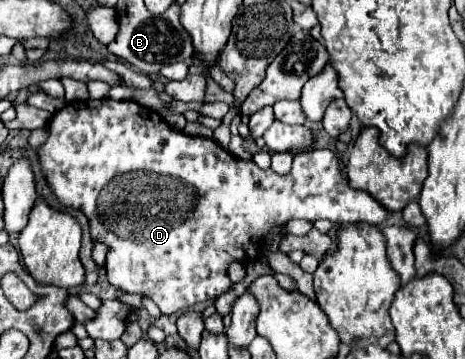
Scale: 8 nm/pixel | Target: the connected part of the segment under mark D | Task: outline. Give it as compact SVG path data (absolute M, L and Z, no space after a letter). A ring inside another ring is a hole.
M88 99L88 101L72 101L66 103L64 109L56 111L50 121L48 121L48 129L50 129L50 137L46 139L44 145L38 147L38 161L40 161L40 169L42 175L46 177L50 189L54 191L54 195L58 197L58 201L66 207L72 209L84 209L84 215L88 217L90 223L90 237L92 241L104 243L108 247L108 255L106 255L106 275L110 285L114 285L116 289L124 291L124 293L144 293L148 295L164 315L170 313L178 313L184 307L194 307L198 303L212 303L214 299L218 299L222 293L228 293L232 289L232 281L228 277L228 267L234 261L240 263L248 263L248 261L256 261L256 257L260 257L260 243L266 239L266 235L274 229L274 227L284 227L288 221L292 219L308 219L308 221L318 221L318 219L328 219L334 225L348 225L348 223L382 223L388 217L388 211L370 195L366 195L364 191L356 191L352 187L348 187L346 179L340 173L338 167L338 157L330 151L330 149L314 149L308 153L298 153L294 157L292 163L292 171L286 175L278 175L272 169L260 169L254 161L242 161L236 155L230 155L222 145L218 145L214 139L206 139L206 137L194 137L188 135L184 131L176 131L170 123L166 123L164 117L160 117L154 109L144 107L136 101L114 101L114 99ZM110 185L110 193L108 193L108 203L100 203L100 193L102 189Z

